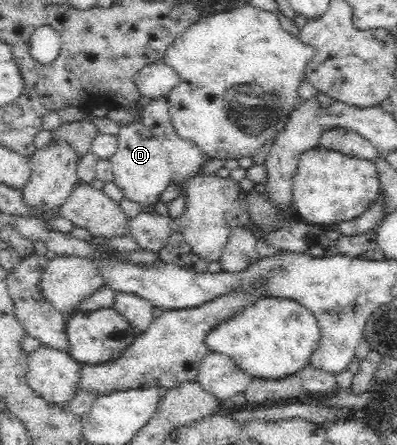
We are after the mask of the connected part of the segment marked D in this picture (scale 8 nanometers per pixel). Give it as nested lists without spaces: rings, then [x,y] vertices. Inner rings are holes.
[[[139,120],[126,124],[119,129],[118,149],[110,157],[114,178],[112,181],[122,189],[124,197],[142,207],[155,205],[160,196],[171,183],[173,170],[168,154],[157,137]]]

